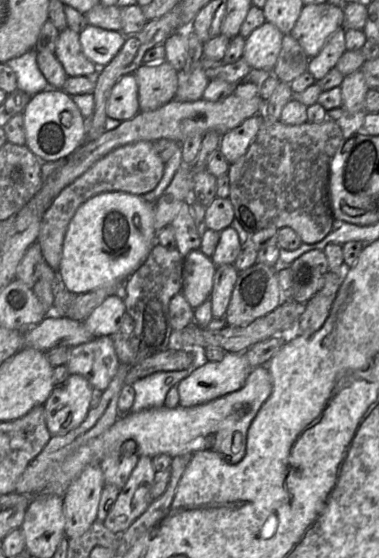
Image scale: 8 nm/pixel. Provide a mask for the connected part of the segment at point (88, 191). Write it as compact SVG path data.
M139 141L120 146L94 163L86 172L66 186L52 201L45 212L38 235L38 243L44 259L59 274L63 252L63 242L68 225L77 209L88 199L105 192L123 191L144 195L152 191L160 182L165 163L158 156L154 141Z

